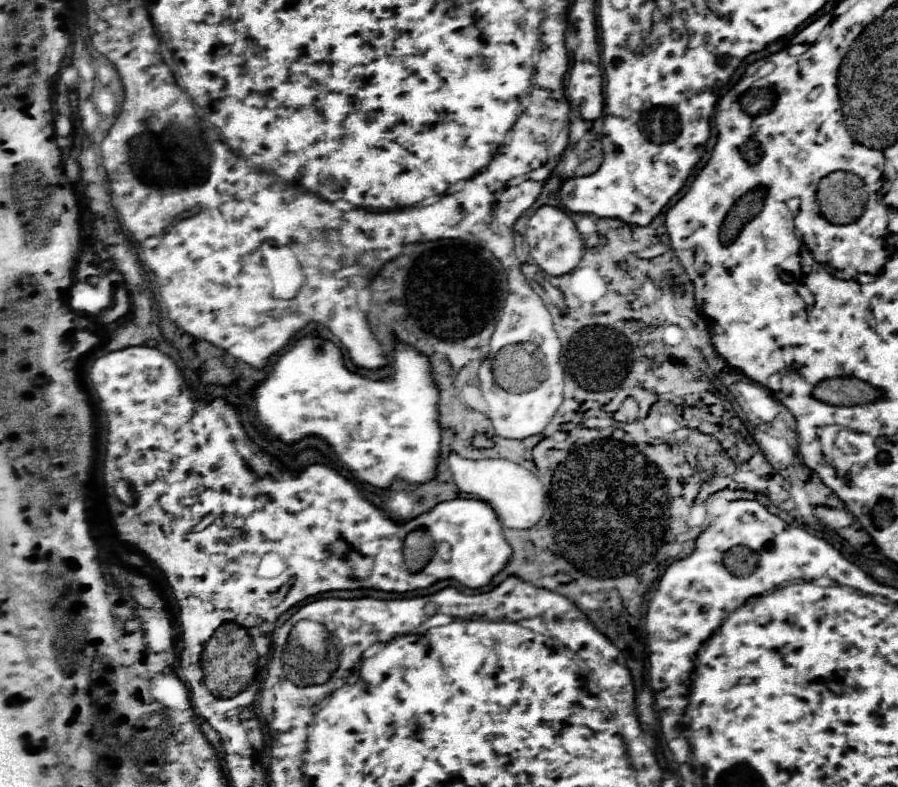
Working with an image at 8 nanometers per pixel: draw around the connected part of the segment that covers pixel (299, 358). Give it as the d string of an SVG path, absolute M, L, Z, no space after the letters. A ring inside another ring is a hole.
M314 334L304 336L290 352L280 356L270 376L260 386L256 386L254 398L258 420L286 444L298 442L310 434L324 438L360 482L368 482L376 488L388 488L394 478L402 478L410 484L428 482L436 474L436 462L440 454L438 388L430 374L430 362L414 346L396 342L392 368L394 376L388 380L374 382L370 378L362 378L360 374L348 372L342 362L342 352L336 344L318 340Z

